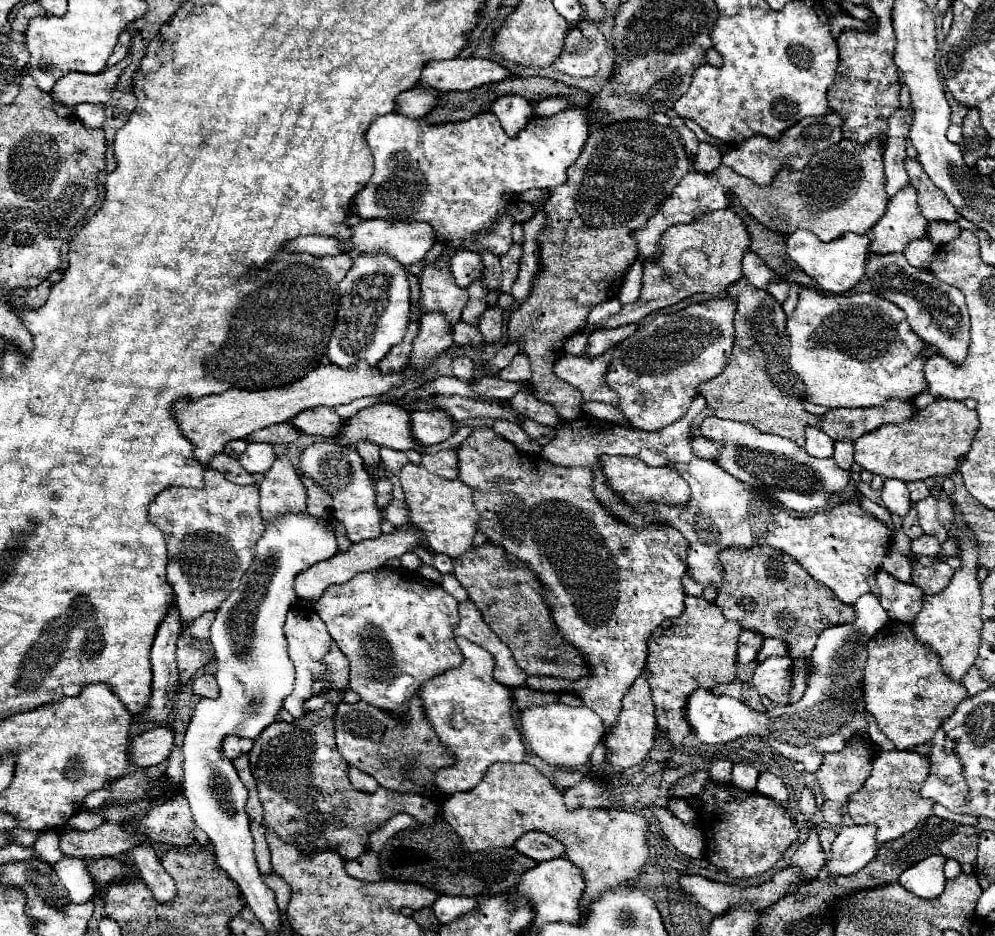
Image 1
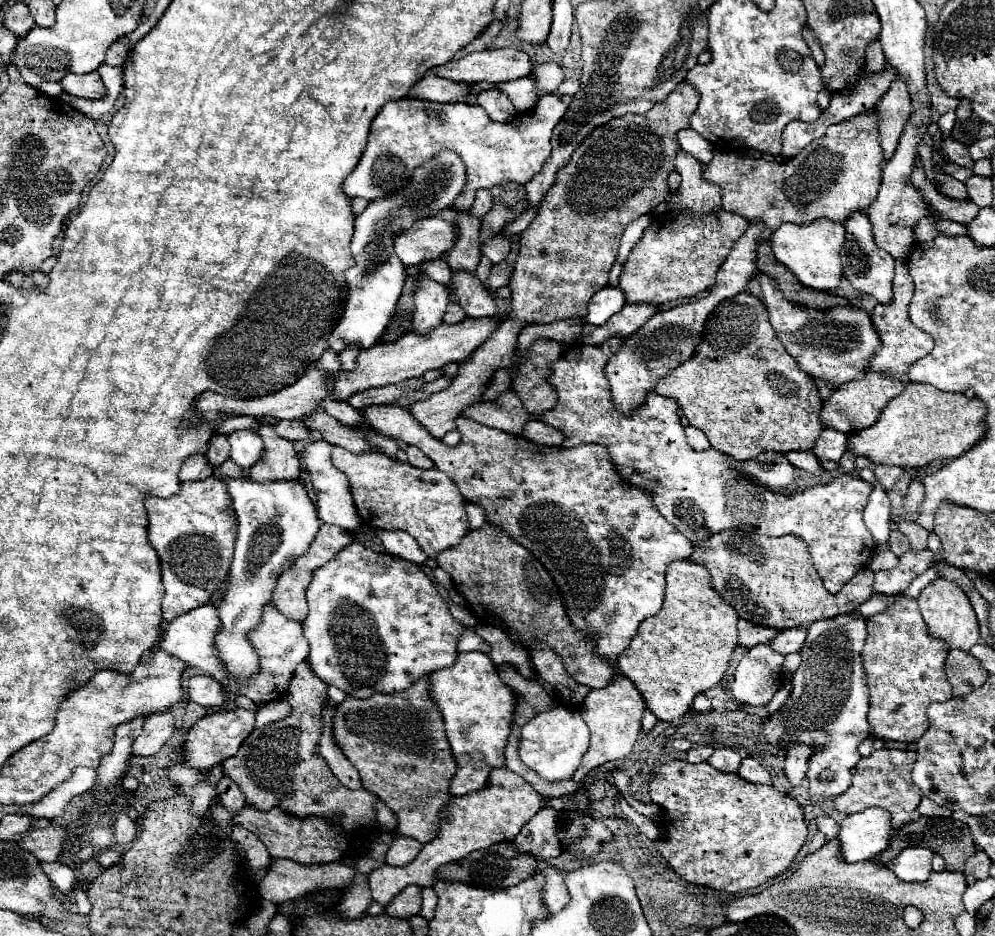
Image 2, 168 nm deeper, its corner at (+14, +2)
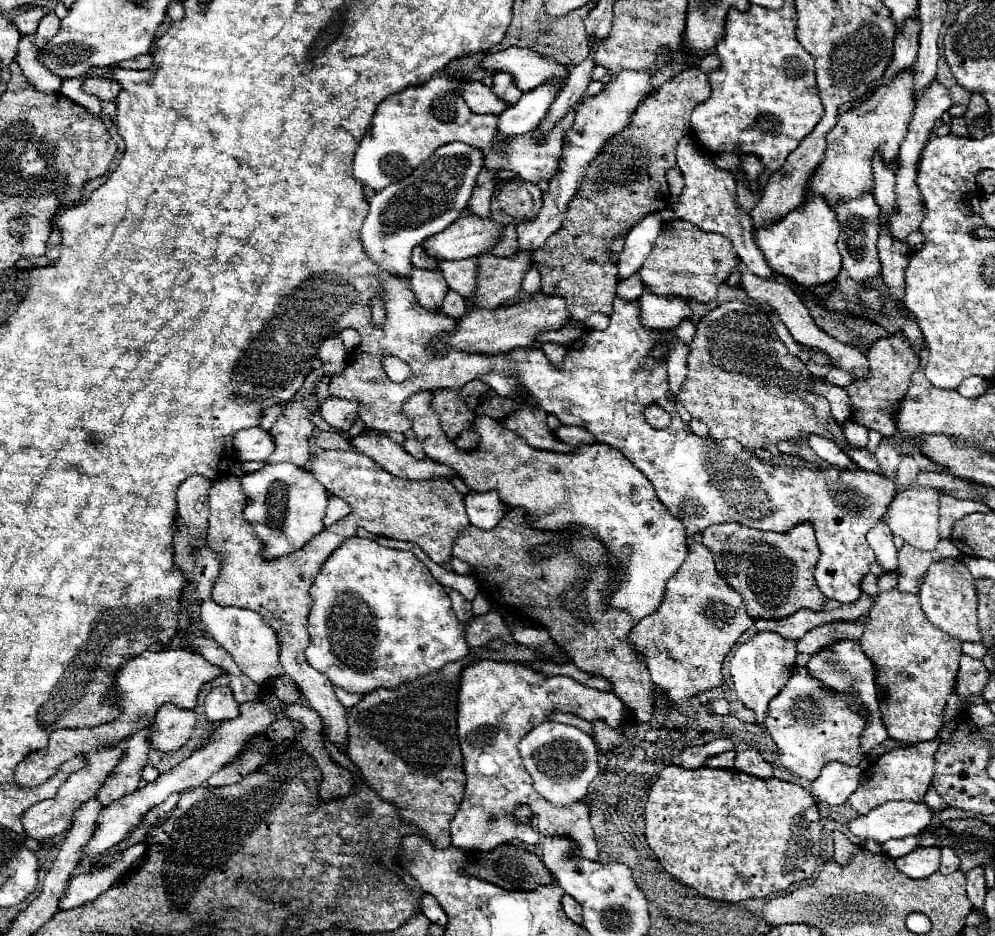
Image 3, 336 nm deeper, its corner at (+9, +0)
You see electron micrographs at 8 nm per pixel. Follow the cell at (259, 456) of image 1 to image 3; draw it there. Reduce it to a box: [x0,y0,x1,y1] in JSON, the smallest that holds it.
[234,426,274,460]

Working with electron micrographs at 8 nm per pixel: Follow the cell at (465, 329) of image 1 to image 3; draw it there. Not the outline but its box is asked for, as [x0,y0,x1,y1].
[440,290,468,318]

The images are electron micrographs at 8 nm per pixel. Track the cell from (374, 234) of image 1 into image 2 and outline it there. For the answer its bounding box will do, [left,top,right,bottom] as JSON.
[393,218,455,266]

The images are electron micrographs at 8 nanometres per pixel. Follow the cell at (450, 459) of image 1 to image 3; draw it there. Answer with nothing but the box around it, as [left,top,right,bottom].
[404,438,426,458]

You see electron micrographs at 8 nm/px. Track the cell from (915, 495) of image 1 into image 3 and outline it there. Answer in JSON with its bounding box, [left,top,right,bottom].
[874,438,902,478]

